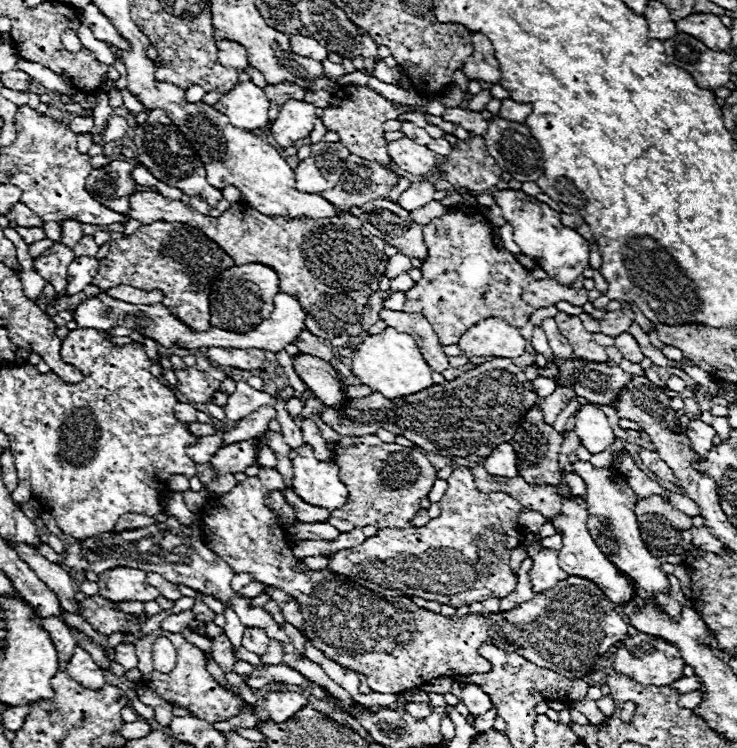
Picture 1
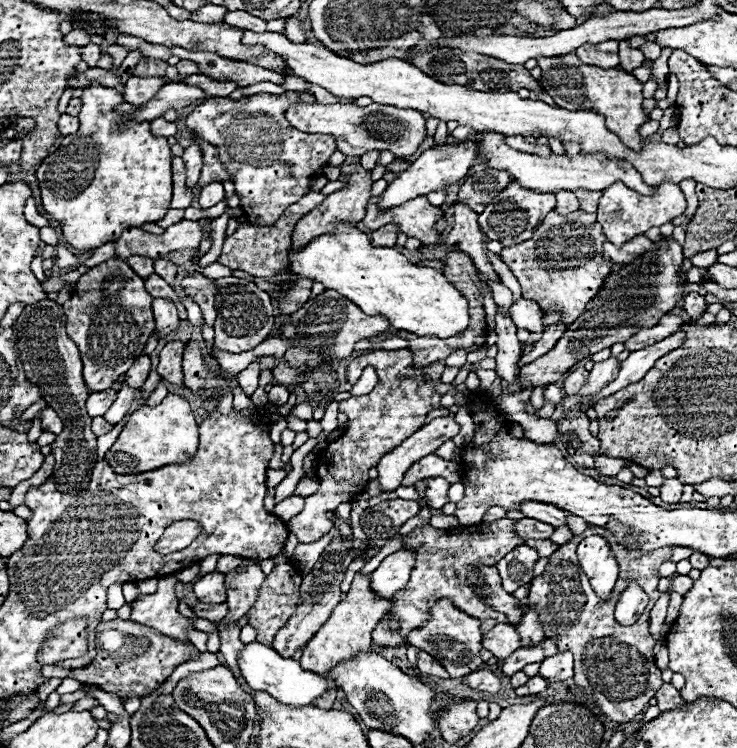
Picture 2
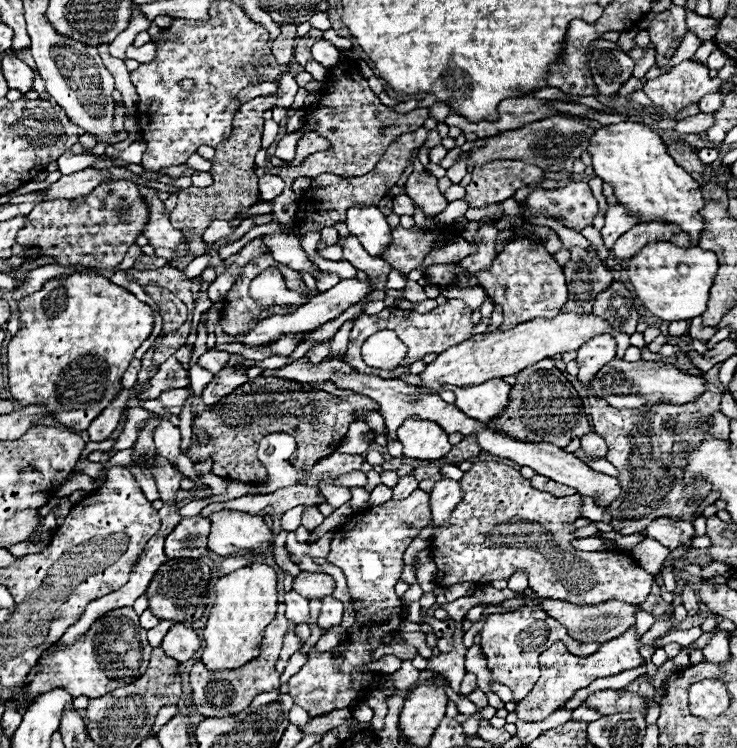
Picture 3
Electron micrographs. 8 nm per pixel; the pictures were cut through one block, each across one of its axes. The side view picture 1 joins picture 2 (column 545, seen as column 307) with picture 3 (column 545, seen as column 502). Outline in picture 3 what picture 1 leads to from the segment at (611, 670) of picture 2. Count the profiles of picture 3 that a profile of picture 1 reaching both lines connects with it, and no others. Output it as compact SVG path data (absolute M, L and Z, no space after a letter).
M528 606L528 608L516 610L516 612L508 612L508 614L492 614L486 620L486 626L482 628L480 634L480 646L482 654L488 660L490 678L498 684L510 686L512 692L514 692L516 702L526 698L526 694L532 690L532 686L540 678L538 656L546 648L550 648L554 642L564 642L568 652L576 654L576 656L582 656L582 658L590 656L598 650L598 644L576 644L576 640L572 640L568 636L568 632L560 624L556 624L556 620L552 620L538 606Z

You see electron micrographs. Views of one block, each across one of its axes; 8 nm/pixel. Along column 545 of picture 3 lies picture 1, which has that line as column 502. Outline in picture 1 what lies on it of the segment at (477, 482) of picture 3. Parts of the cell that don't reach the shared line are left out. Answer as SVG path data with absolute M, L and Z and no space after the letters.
M456 466L452 476L448 478L448 490L438 502L438 506L441 510L440 516L432 518L422 528L414 528L414 526L384 528L384 530L378 530L378 536L370 536L354 548L322 554L324 558L328 558L326 570L352 578L364 588L370 588L386 596L406 596L406 598L418 596L452 608L458 608L464 604L470 606L472 602L484 602L486 598L508 596L514 590L518 580L512 574L508 560L510 560L510 550L518 548L524 538L522 528L518 524L518 514L524 510L522 504L506 492L492 492L492 494L480 492L474 484L470 468Z

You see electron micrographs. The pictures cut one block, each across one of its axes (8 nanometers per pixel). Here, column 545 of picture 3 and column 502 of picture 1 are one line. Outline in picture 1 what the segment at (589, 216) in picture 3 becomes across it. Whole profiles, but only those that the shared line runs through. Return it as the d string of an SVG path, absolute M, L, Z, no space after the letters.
M506 188L496 190L492 196L502 208L502 216L506 218L506 222L514 228L514 242L520 246L520 250L530 256L550 278L570 288L582 274L582 270L588 268L588 242L576 230L562 226L560 214L556 210L552 210L544 202L538 202L534 196L528 196L522 190Z

